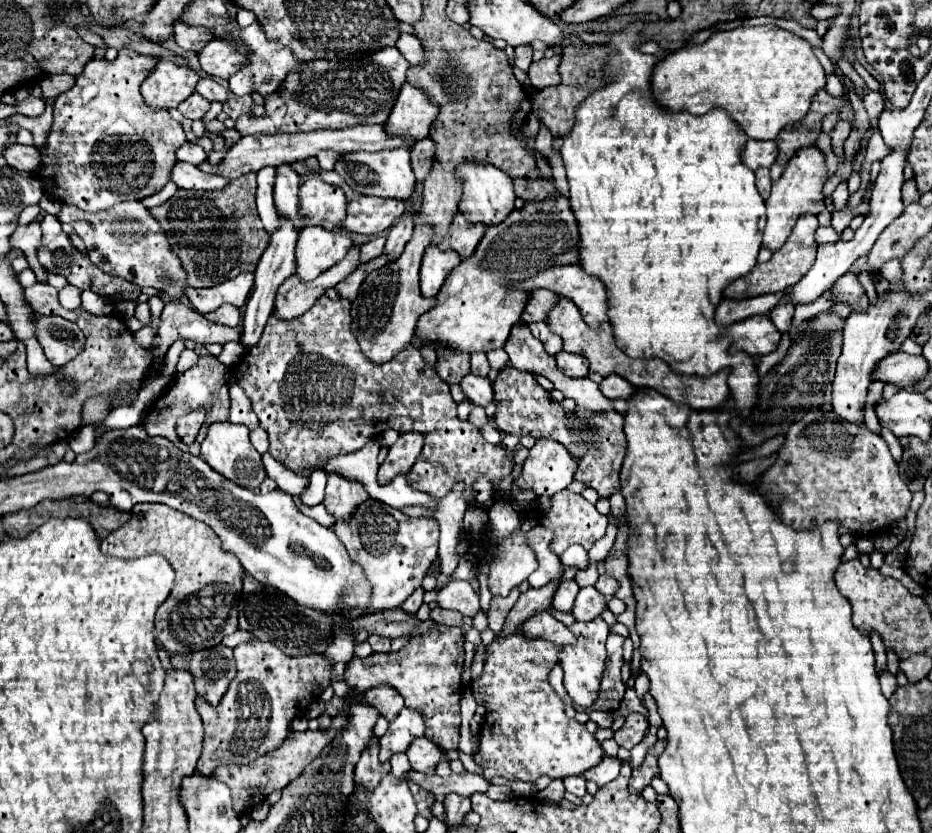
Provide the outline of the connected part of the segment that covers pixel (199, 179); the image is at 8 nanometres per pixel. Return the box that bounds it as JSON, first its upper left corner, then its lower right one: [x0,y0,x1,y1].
[170,162,228,190]

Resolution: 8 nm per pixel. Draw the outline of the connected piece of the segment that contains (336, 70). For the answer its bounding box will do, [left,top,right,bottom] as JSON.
[236,48,410,136]

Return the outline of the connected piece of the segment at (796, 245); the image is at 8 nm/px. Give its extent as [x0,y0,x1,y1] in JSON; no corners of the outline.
[724,214,818,300]

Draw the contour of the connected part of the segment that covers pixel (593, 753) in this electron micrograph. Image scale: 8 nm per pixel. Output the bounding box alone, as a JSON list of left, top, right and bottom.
[472,634,604,782]

